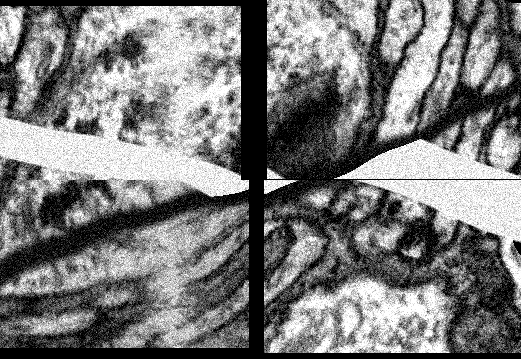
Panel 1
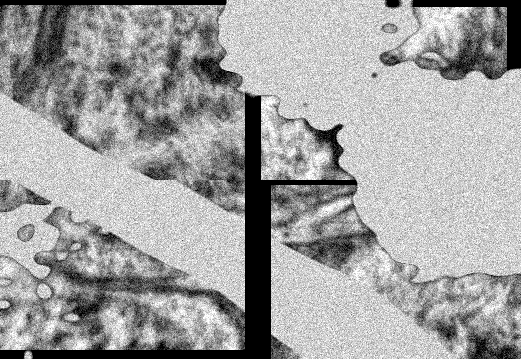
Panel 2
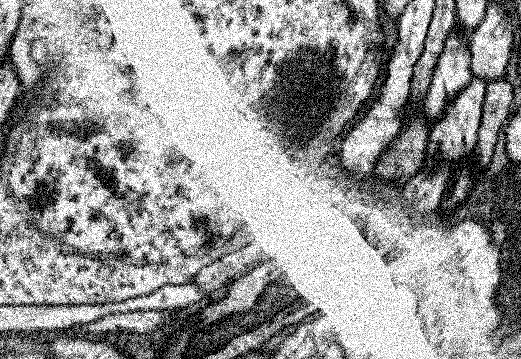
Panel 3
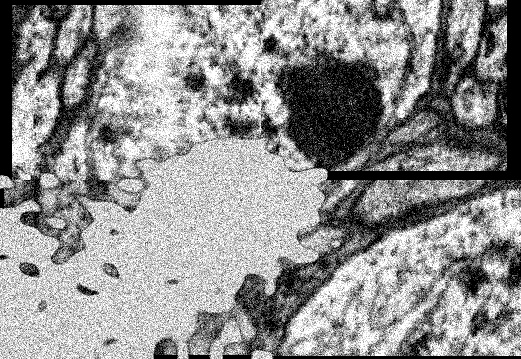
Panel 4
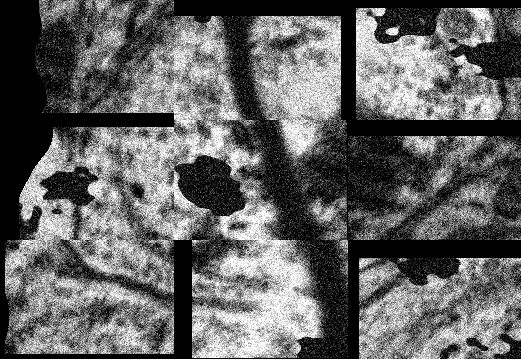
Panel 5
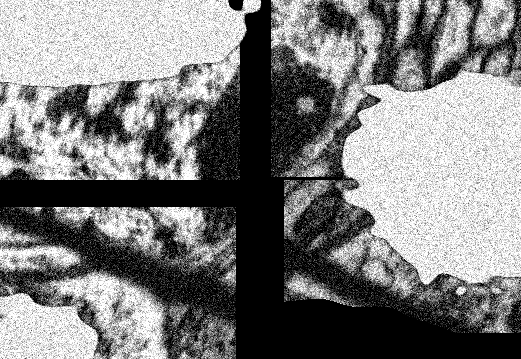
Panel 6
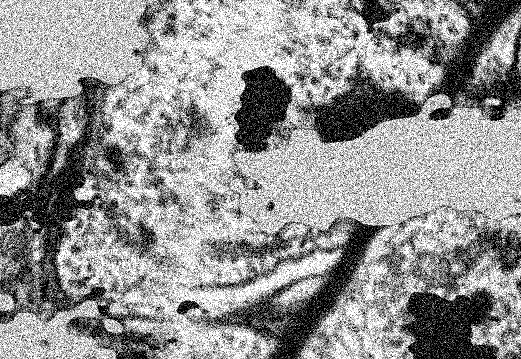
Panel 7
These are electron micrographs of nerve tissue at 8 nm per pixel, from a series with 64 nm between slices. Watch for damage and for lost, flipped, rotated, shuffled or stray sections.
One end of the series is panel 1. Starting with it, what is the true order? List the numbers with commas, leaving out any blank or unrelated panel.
1, 3, 6, 7, 4, 2, 5

